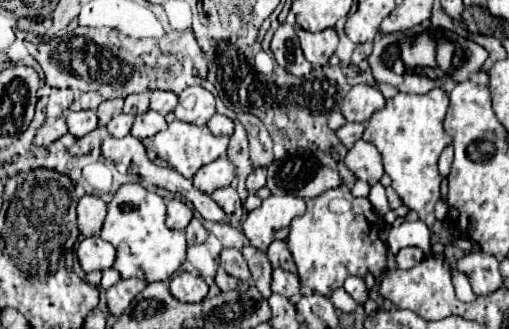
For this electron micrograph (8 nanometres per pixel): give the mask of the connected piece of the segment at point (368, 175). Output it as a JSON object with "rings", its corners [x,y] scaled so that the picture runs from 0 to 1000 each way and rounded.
{"rings":[[[703,426],[680,468],[676,498],[684,505],[688,523],[695,523],[695,535],[703,547],[723,553],[727,565],[735,565],[750,535],[754,535],[754,511],[750,511],[750,480],[743,468],[743,456],[715,426]]]}

